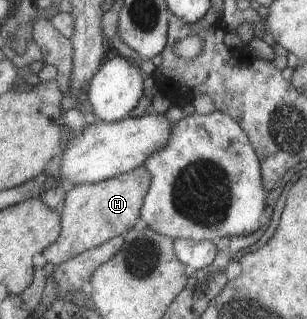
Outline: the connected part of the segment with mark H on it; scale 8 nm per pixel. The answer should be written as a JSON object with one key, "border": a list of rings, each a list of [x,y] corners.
{"border":[[[140,165],[128,172],[100,182],[84,183],[66,187],[65,196],[63,198],[64,206],[60,212],[60,236],[52,245],[41,250],[41,254],[46,262],[50,262],[50,264],[53,264],[54,266],[56,266],[56,264],[62,264],[64,261],[77,256],[77,254],[80,254],[82,251],[94,248],[95,246],[110,240],[112,237],[130,230],[132,226],[134,226],[134,222],[138,220],[139,212],[143,203],[143,196],[146,194],[150,183],[150,173],[145,169],[144,165]]]}

